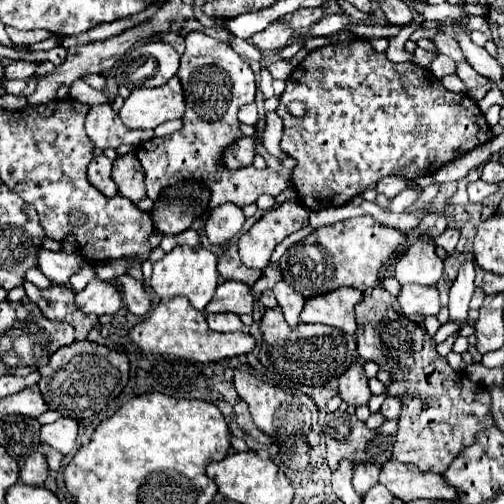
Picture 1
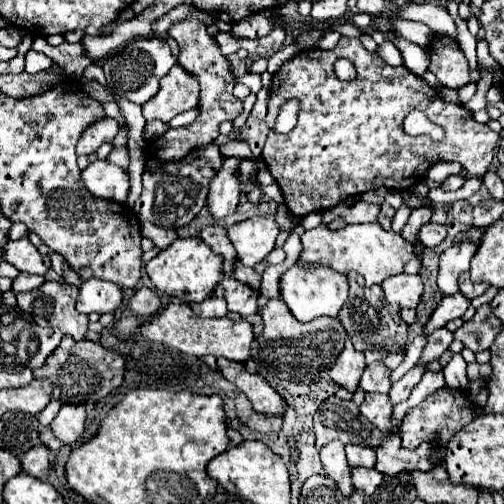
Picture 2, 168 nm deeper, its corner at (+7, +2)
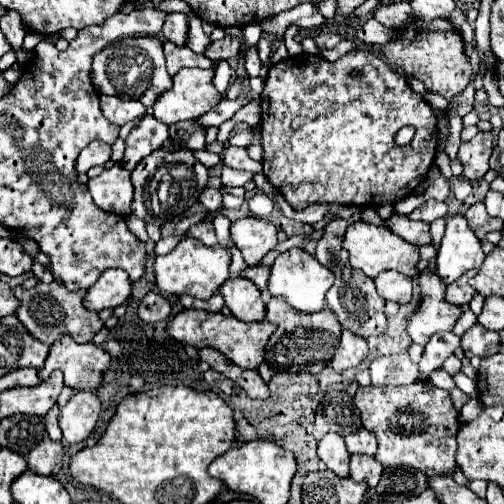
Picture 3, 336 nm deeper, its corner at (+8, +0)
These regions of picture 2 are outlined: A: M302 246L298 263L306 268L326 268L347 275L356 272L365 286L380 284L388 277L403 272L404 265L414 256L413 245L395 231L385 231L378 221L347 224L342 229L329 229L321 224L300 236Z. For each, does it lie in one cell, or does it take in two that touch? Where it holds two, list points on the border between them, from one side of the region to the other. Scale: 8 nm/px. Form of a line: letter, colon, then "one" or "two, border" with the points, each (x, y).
A: one

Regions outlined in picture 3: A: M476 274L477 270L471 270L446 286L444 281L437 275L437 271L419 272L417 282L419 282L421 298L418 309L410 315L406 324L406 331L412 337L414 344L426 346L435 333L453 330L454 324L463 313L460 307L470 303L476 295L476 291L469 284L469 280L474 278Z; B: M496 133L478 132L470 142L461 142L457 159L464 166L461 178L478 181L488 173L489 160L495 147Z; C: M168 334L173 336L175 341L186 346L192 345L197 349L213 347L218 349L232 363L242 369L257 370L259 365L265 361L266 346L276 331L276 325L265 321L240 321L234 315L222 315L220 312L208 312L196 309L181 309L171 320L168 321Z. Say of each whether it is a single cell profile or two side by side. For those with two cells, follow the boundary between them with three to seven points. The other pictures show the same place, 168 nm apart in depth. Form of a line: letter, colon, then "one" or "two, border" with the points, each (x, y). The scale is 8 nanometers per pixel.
A: two, border (446, 286), (444, 297), (450, 303), (459, 307)
B: one
C: one

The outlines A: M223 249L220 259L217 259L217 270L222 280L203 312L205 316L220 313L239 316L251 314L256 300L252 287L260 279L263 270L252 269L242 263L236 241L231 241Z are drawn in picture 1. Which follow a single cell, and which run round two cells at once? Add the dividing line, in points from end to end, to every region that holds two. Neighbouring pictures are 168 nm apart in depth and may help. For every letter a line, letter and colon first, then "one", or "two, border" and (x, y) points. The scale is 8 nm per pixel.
A: two, border (222, 280), (239, 280), (251, 287)

